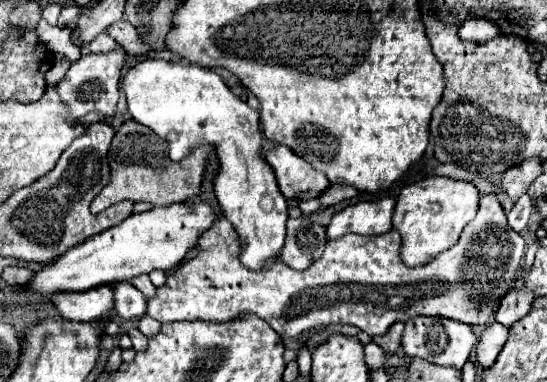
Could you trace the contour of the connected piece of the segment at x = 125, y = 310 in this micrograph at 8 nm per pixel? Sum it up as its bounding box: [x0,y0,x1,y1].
[110,280,146,320]

